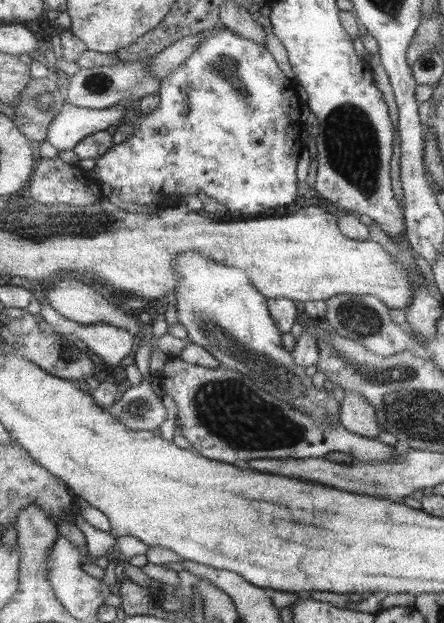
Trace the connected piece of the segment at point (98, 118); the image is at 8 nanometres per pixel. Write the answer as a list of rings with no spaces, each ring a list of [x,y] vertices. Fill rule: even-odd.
[[[64,103],[59,115],[52,120],[47,141],[57,150],[74,151],[78,143],[88,135],[123,125],[125,113],[127,113],[127,105],[125,104],[115,104],[113,107],[94,111],[89,108]]]

